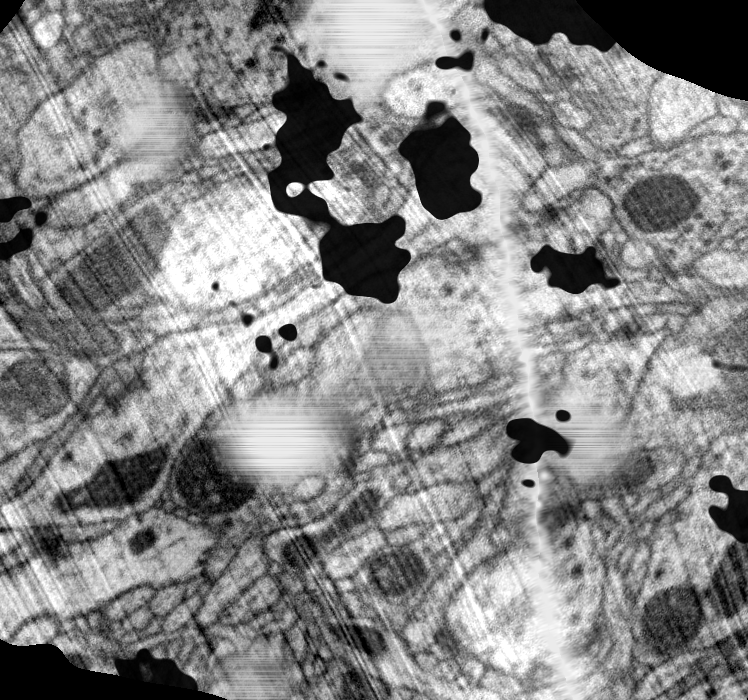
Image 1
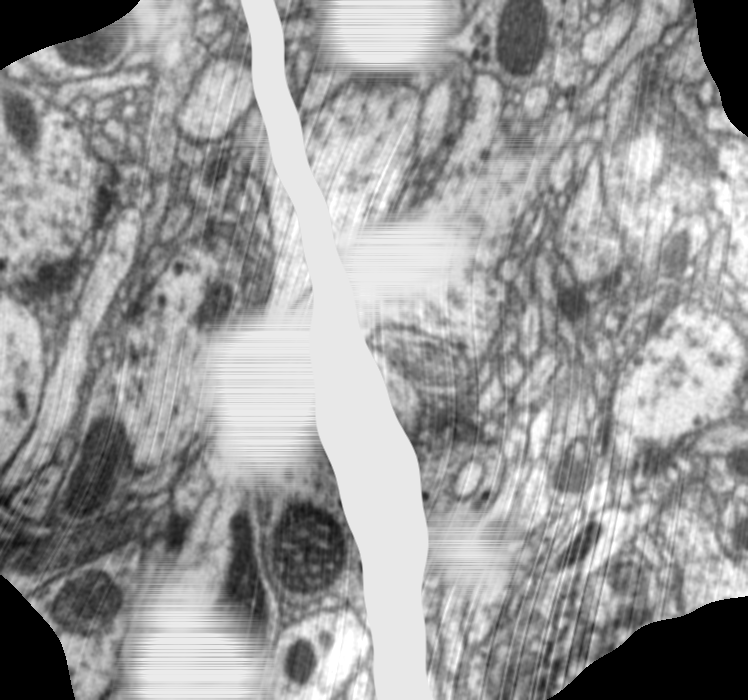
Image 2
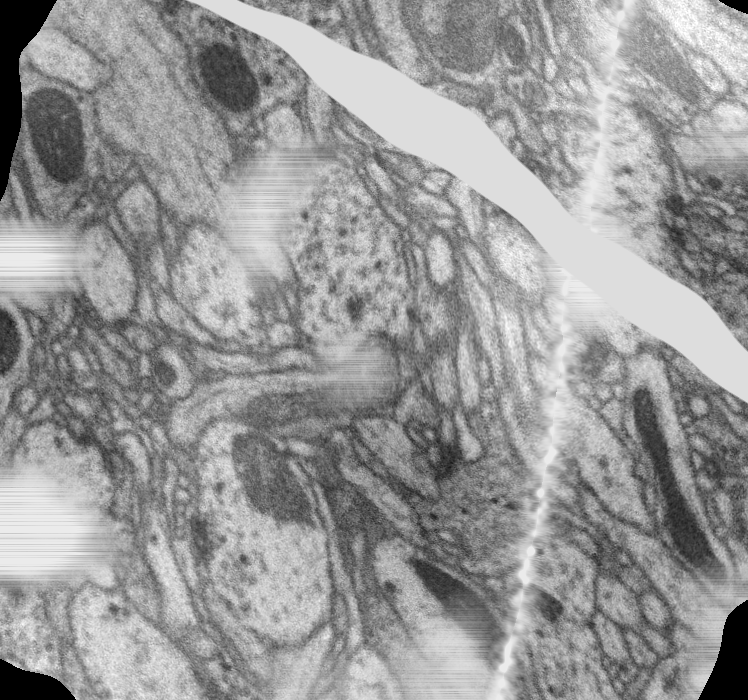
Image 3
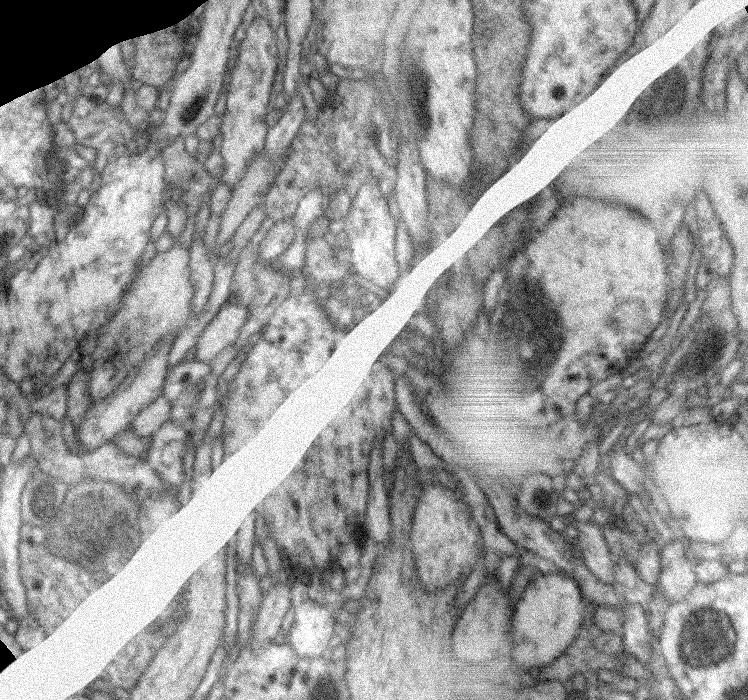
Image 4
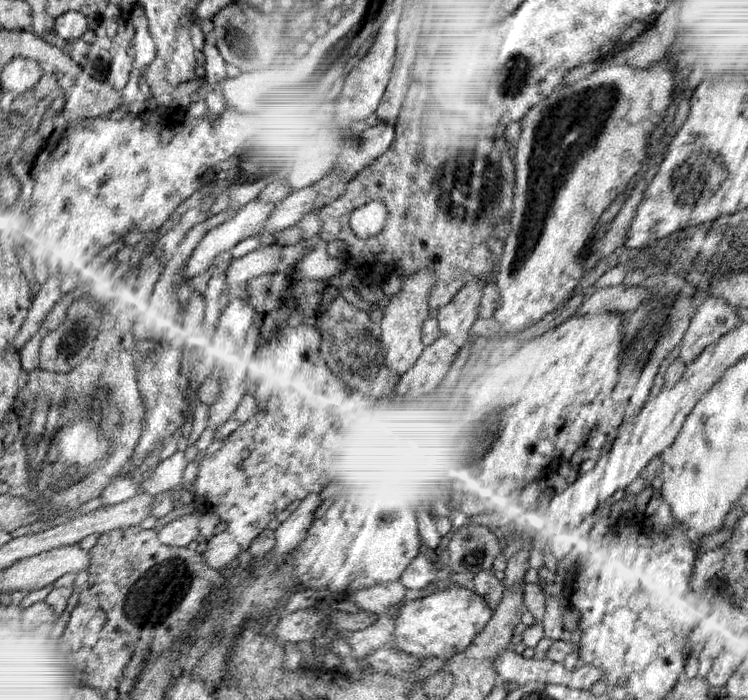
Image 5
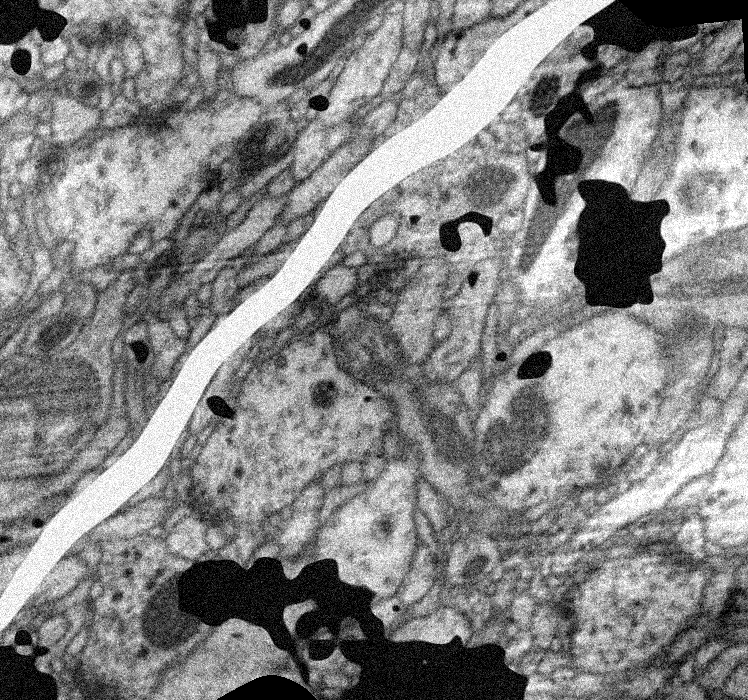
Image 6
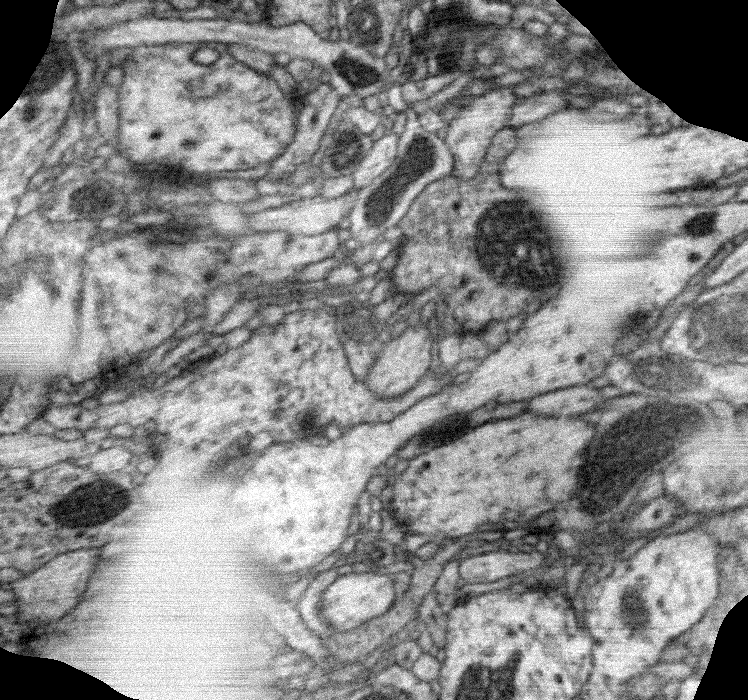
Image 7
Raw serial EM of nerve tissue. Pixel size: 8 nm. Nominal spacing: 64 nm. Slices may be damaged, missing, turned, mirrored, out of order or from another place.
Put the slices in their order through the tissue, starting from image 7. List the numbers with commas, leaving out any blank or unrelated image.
7, 1, 2, 5, 6, 3, 4

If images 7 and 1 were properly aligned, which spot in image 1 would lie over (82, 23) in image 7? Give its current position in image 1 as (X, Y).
(630, 668)

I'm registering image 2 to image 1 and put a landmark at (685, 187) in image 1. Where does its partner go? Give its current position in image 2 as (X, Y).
(525, 4)

